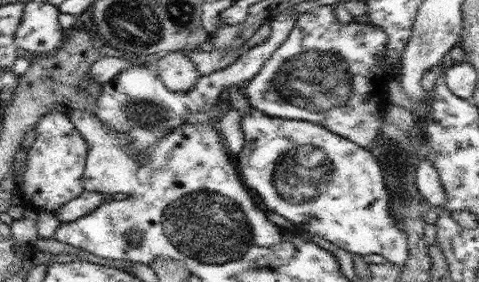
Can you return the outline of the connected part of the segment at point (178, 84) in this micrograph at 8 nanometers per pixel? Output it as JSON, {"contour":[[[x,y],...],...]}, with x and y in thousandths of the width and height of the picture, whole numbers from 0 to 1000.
{"contour":[[[380,177],[336,202],[324,216],[319,238],[344,309],[363,326],[399,323],[420,270],[407,223],[399,220]]]}

